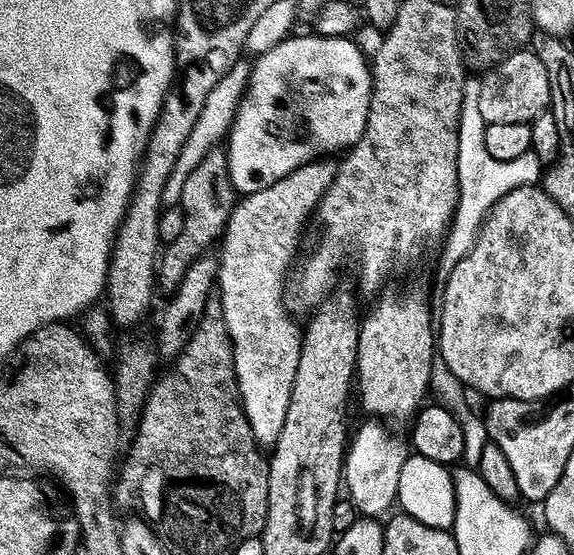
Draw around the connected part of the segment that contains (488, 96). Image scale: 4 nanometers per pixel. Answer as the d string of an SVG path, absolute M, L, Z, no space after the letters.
M528 48L516 50L499 64L487 71L484 83L480 86L480 95L475 95L478 112L485 124L533 123L538 112L549 109L551 98L550 80L546 70L532 51Z

